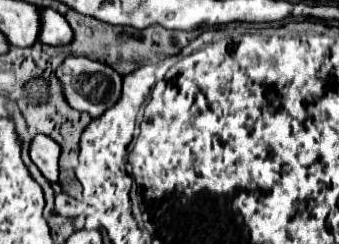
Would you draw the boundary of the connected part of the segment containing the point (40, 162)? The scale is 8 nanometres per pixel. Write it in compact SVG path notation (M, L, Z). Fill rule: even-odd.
M38 134L34 140L32 140L32 146L30 146L30 158L32 162L40 168L40 172L44 174L44 178L48 182L58 182L58 174L60 174L60 168L58 168L58 158L60 158L60 146L44 136L44 134Z

